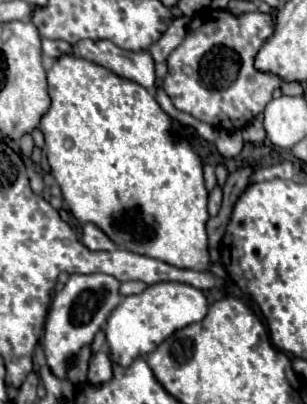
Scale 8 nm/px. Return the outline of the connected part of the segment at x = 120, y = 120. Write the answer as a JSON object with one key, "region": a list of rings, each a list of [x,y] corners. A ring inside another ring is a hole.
{"region":[[[62,54],[54,64],[52,68],[48,70],[48,94],[52,98],[52,106],[50,110],[44,114],[42,122],[40,122],[40,130],[46,138],[46,156],[48,156],[48,164],[52,168],[52,174],[56,178],[56,182],[60,184],[62,188],[62,198],[68,206],[68,210],[72,212],[72,216],[86,224],[86,222],[92,222],[96,224],[100,230],[104,230],[104,234],[108,234],[108,238],[120,246],[120,248],[126,248],[130,252],[136,252],[136,254],[142,254],[142,256],[150,256],[150,258],[156,258],[156,260],[162,260],[166,264],[172,264],[176,268],[188,268],[188,270],[212,270],[214,276],[222,278],[226,276],[222,264],[210,264],[210,256],[208,256],[208,236],[206,236],[206,222],[208,222],[208,210],[206,210],[206,204],[208,204],[208,190],[204,186],[204,172],[202,172],[202,160],[200,156],[194,152],[192,144],[174,128],[172,124],[172,118],[160,108],[160,104],[156,102],[154,94],[150,94],[146,88],[142,88],[140,84],[128,80],[128,78],[122,78],[122,76],[116,76],[114,72],[90,62],[90,60],[84,60],[84,58],[76,58],[72,54]]]}

